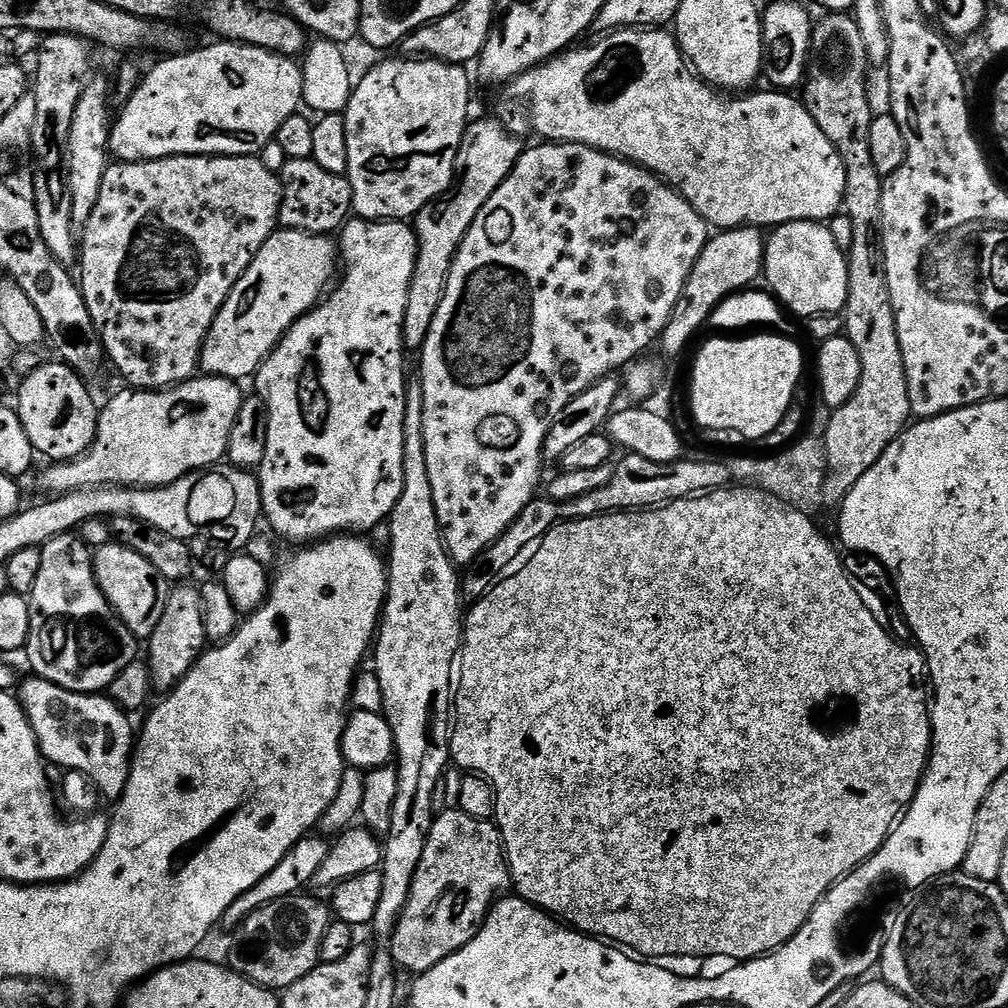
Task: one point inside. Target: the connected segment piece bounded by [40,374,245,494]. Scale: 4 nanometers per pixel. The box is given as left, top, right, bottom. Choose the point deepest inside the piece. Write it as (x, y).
(143, 439)

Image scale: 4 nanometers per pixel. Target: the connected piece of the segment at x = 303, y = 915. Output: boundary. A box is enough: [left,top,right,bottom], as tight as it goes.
[227,894,334,990]

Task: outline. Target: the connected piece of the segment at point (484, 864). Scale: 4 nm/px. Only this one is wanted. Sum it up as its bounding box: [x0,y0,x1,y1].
[390,810,510,974]

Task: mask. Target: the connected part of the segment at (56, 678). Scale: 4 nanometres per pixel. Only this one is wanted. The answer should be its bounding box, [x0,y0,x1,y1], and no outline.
[26,532,138,694]

